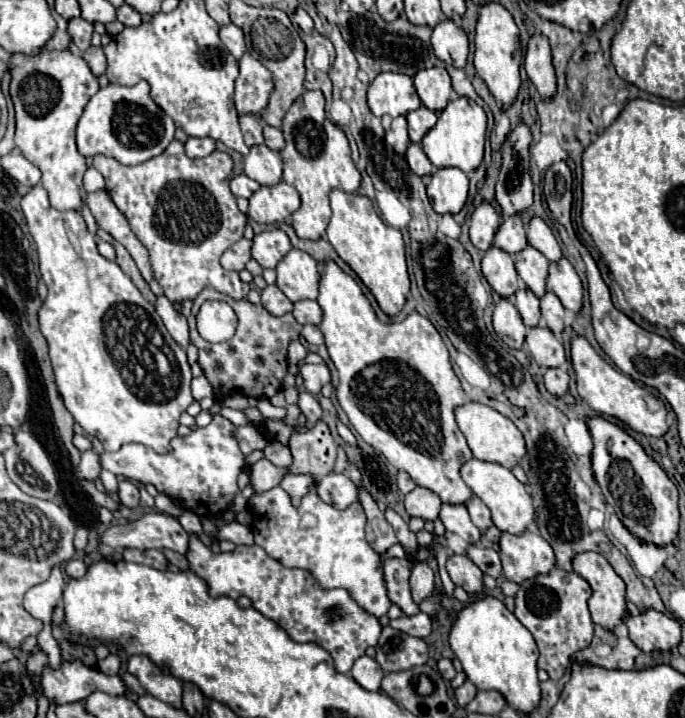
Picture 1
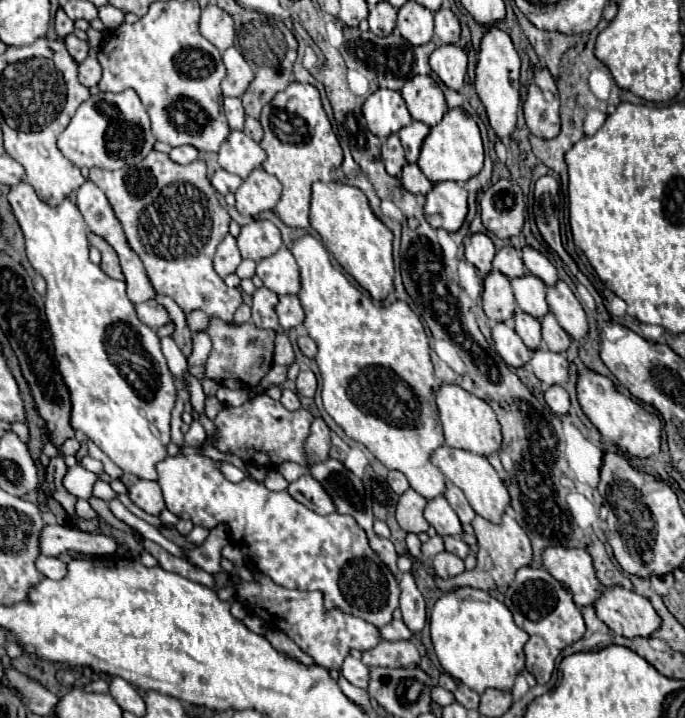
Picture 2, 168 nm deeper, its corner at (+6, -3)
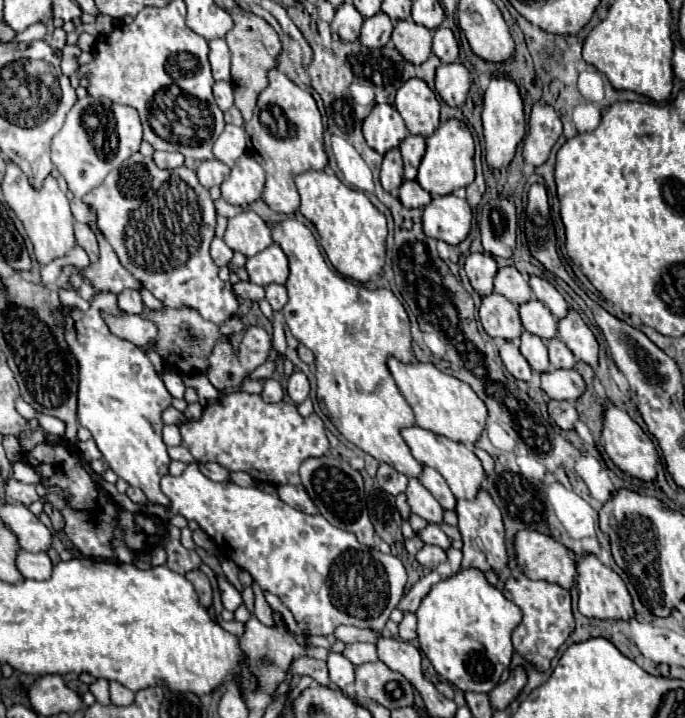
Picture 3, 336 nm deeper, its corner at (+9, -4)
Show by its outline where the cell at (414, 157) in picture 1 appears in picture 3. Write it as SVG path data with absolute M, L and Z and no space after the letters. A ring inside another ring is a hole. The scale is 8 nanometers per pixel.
M404 180L402 188L398 190L398 198L404 208L424 208L432 200L430 194L418 182L412 180Z

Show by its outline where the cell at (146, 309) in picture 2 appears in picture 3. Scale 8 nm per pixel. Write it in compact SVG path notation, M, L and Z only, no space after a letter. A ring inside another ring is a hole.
M126 290L118 294L118 306L128 314L140 314L144 308L144 302L138 294L138 290Z

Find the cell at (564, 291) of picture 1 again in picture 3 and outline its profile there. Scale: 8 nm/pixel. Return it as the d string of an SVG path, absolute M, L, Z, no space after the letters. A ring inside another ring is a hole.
M570 310L566 318L558 320L558 338L572 350L572 354L590 368L598 366L598 342L584 320Z

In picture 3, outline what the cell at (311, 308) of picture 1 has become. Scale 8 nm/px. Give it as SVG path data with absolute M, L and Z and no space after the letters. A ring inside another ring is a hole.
M268 284L264 290L266 290L266 300L270 302L272 310L274 310L274 312L282 310L284 304L286 304L286 300L288 300L288 292L286 292L286 288L280 286L280 284Z

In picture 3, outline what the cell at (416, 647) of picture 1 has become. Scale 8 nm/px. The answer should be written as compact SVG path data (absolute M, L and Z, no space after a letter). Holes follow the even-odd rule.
M362 642L346 644L344 650L342 650L342 656L348 658L354 666L364 664L364 662L376 662L376 660L378 660L376 646L374 646L374 644L362 644Z

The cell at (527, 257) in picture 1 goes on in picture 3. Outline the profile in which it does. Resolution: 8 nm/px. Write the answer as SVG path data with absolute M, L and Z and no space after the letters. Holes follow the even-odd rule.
M536 298L522 304L518 308L520 318L522 318L522 326L526 332L542 338L544 342L548 342L550 338L554 338L558 334L558 322L556 318L550 314L550 310L538 302Z

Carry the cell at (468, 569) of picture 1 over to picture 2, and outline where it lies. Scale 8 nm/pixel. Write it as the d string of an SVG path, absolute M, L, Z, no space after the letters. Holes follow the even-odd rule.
M447 551L433 557L433 567L435 567L435 573L441 579L451 579L451 577L461 575L461 571L465 571L463 559L459 559L459 557L455 557L453 553L447 553Z

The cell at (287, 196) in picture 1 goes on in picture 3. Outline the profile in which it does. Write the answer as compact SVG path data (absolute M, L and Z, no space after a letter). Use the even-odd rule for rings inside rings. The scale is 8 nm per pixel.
M242 154L238 164L230 168L230 174L220 184L222 198L234 206L246 206L262 196L264 180L264 168L250 154Z

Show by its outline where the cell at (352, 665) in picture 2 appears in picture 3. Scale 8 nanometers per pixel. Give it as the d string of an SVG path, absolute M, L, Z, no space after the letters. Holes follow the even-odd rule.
M330 652L326 658L326 666L328 666L328 674L330 674L330 682L336 684L338 688L350 688L354 684L354 666L336 652Z

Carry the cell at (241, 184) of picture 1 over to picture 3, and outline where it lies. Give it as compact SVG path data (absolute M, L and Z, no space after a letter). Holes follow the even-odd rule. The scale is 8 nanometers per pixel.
M212 158L212 160L204 160L200 162L200 166L196 168L196 176L200 180L200 184L204 188L210 188L210 186L216 186L216 184L222 184L222 180L226 178L228 174L228 166L222 164L220 160Z

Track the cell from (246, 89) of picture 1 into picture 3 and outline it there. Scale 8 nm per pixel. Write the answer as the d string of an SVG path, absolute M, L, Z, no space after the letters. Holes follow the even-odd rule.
M214 38L208 42L210 52L208 60L212 66L212 76L214 80L230 80L230 50L228 44L222 38Z

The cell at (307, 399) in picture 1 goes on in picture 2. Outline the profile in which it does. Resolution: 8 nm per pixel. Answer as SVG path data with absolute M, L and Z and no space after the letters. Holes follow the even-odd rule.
M283 389L283 397L281 397L281 403L289 409L289 411L297 411L301 409L301 401L299 401L299 395L295 391L289 391L289 389Z

